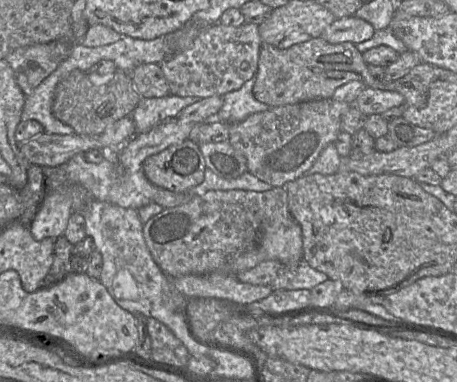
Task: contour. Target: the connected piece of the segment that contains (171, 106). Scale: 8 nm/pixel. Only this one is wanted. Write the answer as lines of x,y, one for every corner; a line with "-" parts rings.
171,94
163,97
141,98
140,102
131,114
135,125
136,134
144,133
168,119
177,117
185,107
195,103
199,99
203,98
179,97

